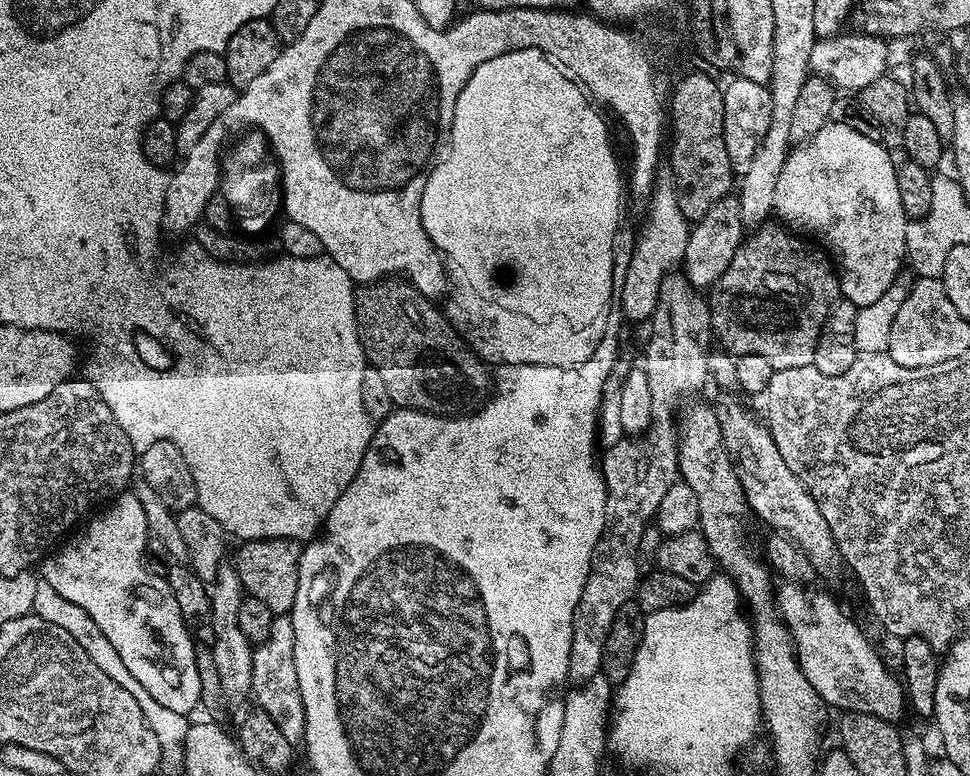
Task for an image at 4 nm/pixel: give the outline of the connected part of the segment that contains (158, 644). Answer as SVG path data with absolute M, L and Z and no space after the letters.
M135 491L121 492L72 538L64 552L45 555L42 579L50 582L66 602L82 606L82 610L94 618L98 630L102 630L110 646L118 650L126 670L142 682L154 702L169 710L191 713L191 708L200 704L196 643L182 622L178 602L167 579L149 565L144 566L144 552L150 537L146 512Z

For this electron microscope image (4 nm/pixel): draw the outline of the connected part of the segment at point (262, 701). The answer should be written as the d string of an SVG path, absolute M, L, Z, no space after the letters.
M289 615L273 617L267 639L253 649L251 686L257 707L276 722L282 735L293 746L301 743L305 732L305 707L302 706L298 686L297 666L294 663L294 626Z

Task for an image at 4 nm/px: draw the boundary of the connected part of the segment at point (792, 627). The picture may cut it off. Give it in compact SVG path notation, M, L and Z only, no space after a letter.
M784 582L775 589L776 611L788 628L792 645L796 648L796 657L802 674L806 674L814 690L824 699L829 709L840 708L841 713L857 712L874 714L883 720L899 721L899 716L906 712L906 689L899 679L892 677L890 669L868 645L859 626L840 609L840 604L828 592L808 592L805 585L795 582Z

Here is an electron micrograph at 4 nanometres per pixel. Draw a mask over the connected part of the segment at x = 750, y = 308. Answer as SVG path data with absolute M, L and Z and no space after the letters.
M766 222L759 225L753 232L755 233L752 236L750 234L747 239L741 243L734 258L732 258L732 262L728 264L728 268L726 268L725 272L723 272L717 281L715 281L709 291L708 301L713 335L718 342L720 340L721 344L719 345L728 352L729 355L738 357L745 356L746 354L759 354L762 358L769 359L774 370L794 369L797 366L810 365L813 362L814 351L818 342L818 334L825 324L825 319L827 318L830 309L836 304L837 300L839 300L842 292L839 275L829 258L829 255L821 247L804 239L797 233L790 231L782 224L778 222Z

